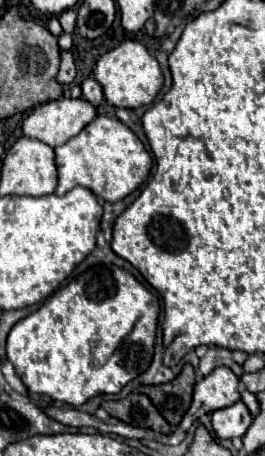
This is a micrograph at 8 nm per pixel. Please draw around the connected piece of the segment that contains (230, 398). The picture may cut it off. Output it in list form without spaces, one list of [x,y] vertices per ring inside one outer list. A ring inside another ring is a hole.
[[[229,367],[213,369],[207,377],[203,377],[203,381],[195,385],[191,407],[183,417],[187,427],[201,415],[237,403],[241,399],[237,387],[239,387],[239,379]]]

